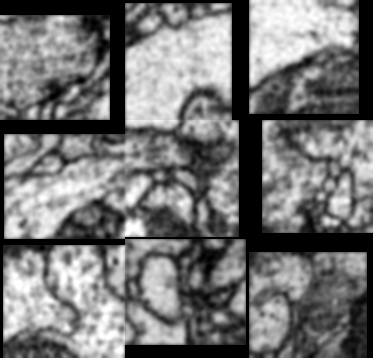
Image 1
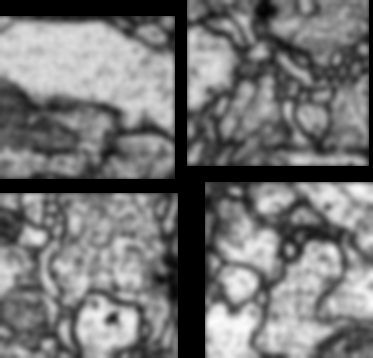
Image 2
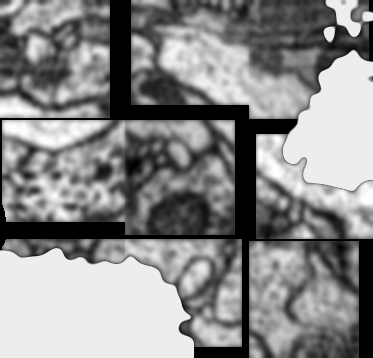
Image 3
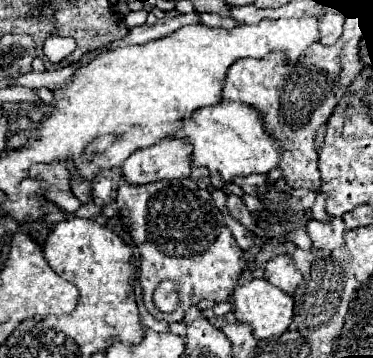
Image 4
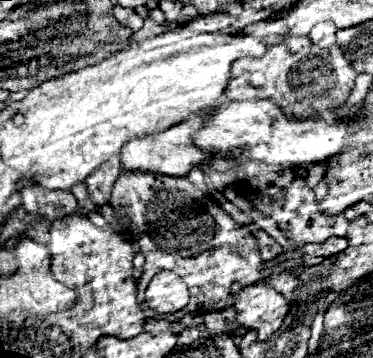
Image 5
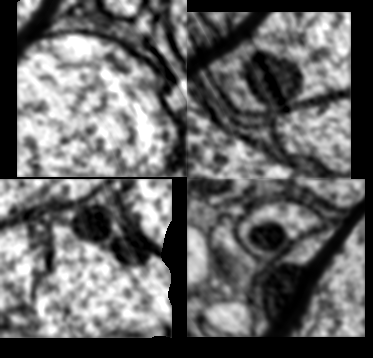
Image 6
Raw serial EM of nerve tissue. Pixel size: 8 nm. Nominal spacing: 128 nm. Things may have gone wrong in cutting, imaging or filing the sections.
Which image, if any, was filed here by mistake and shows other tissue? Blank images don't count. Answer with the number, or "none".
6

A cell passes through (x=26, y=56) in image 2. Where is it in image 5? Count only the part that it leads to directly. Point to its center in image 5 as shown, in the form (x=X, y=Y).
(x=74, y=120)

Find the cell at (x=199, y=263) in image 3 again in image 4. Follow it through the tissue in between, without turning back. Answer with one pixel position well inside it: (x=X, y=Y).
(x=166, y=297)

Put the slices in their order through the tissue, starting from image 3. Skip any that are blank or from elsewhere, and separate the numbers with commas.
3, 5, 4, 1, 2

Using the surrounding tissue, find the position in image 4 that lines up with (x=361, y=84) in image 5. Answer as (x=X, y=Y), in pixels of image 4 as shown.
(x=357, y=87)

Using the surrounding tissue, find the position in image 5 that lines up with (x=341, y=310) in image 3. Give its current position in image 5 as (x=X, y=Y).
(x=26, y=295)

